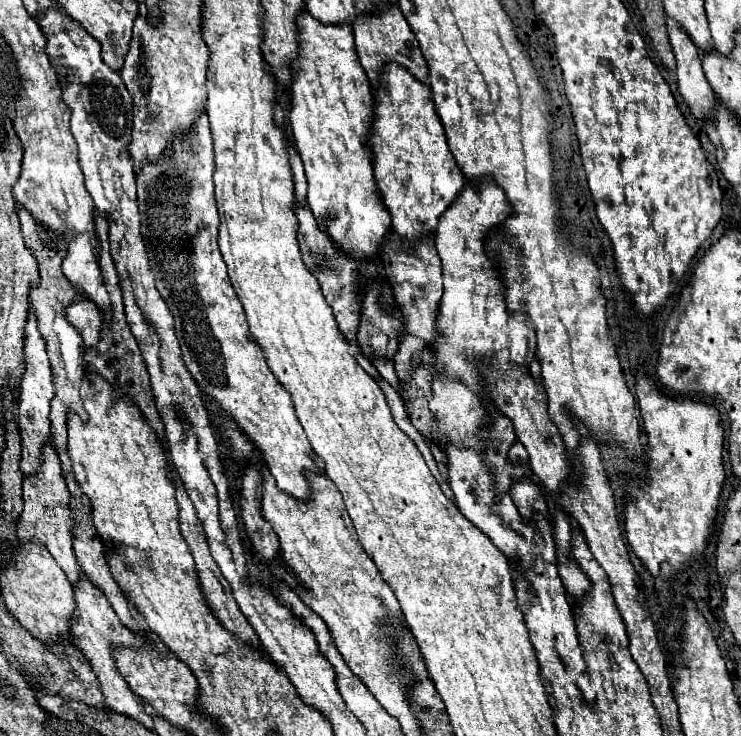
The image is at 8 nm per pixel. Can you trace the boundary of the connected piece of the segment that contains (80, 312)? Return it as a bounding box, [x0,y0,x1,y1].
[68,301,102,347]

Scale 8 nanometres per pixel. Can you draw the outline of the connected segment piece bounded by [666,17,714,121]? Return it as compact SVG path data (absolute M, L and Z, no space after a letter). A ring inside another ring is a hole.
M666 19L668 39L672 45L672 53L676 57L676 75L678 75L678 91L688 103L692 115L700 121L712 115L714 111L714 91L704 77L700 51L694 47L692 39L674 23L674 19Z

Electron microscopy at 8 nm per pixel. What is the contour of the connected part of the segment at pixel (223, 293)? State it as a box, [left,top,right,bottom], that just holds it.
[136,111,320,499]

